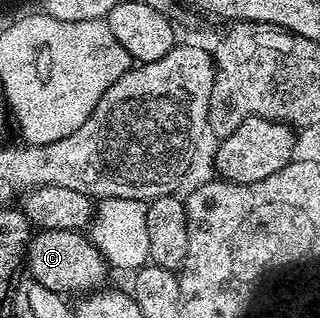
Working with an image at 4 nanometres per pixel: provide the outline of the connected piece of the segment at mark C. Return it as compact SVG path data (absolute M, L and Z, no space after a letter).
M41 229L29 240L26 254L26 273L31 280L37 281L42 287L55 293L87 295L99 290L107 282L104 280L110 273L110 266L98 247L92 245L92 242L83 232Z

